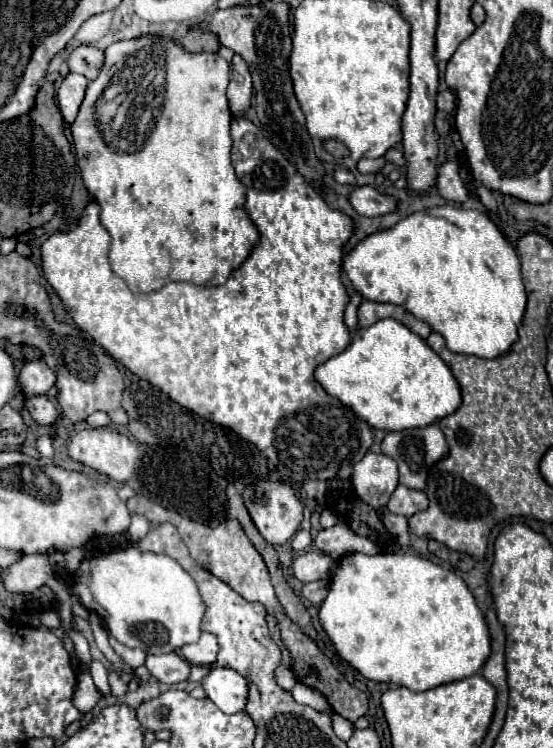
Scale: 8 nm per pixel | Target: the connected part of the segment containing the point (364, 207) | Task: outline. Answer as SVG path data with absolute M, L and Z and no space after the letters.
M355 187L349 195L349 203L359 215L375 217L375 215L385 215L395 209L395 199L381 195L373 187Z

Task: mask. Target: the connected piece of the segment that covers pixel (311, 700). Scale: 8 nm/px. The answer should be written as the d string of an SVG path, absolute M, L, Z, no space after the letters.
M297 683L297 685L293 687L291 695L293 695L293 699L295 699L297 703L309 705L309 707L313 707L313 709L319 711L319 713L331 715L331 707L329 707L329 703L325 701L325 697L323 697L319 691L315 691L315 689L311 689L311 687L305 687L305 685Z

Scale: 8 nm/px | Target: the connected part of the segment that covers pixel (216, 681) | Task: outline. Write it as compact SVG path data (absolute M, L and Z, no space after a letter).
M213 667L211 673L203 679L203 689L223 713L235 715L239 711L245 711L249 699L249 685L245 677L241 677L237 671Z

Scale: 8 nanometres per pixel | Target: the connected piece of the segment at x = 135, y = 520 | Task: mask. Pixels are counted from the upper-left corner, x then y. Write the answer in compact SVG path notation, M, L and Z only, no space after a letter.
M133 515L131 517L131 525L129 525L129 537L131 537L131 541L133 543L141 541L147 535L147 531L149 531L149 521L145 517L141 517L141 515Z

